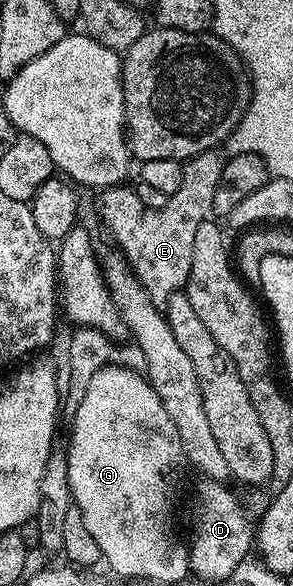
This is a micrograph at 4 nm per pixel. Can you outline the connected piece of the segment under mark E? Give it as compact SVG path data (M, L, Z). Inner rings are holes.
M218 148L205 150L189 159L182 167L180 188L167 197L164 208L159 210L143 208L137 193L125 194L121 185L101 191L102 218L111 236L118 241L117 249L138 277L138 283L156 304L164 304L185 287L188 272L192 268L192 244L196 242L196 228L200 228L200 224L211 217L226 160L227 155Z

